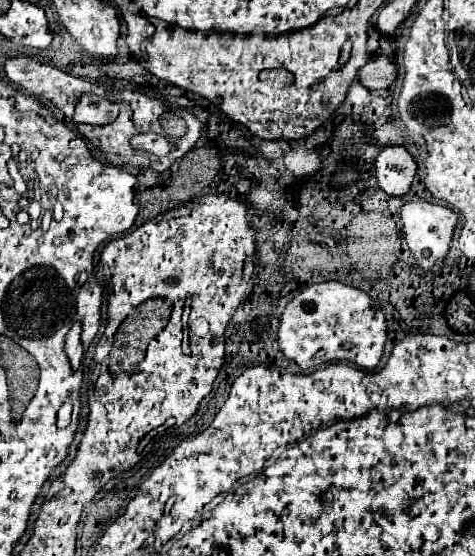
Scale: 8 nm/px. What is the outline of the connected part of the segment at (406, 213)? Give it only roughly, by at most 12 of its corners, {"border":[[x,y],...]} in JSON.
{"border":[[431,201],[401,209],[419,267],[439,271],[459,215]]}

